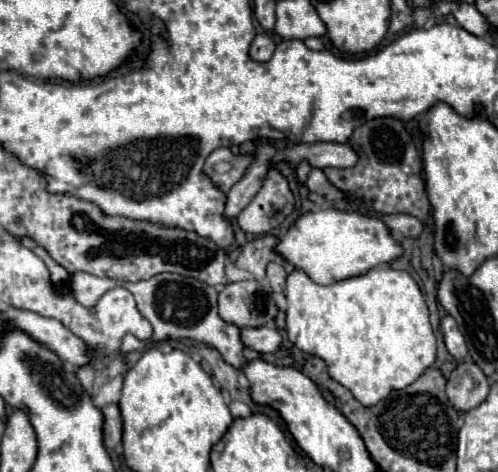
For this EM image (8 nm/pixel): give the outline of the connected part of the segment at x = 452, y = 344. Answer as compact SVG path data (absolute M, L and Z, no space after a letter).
M452 316L442 318L442 334L444 334L444 342L446 342L446 348L448 348L450 356L456 358L456 360L462 360L468 354L468 350L466 350L464 336L460 334Z

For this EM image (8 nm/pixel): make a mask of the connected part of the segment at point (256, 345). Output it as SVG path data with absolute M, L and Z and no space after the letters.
M242 328L242 342L260 352L260 354L270 354L270 352L276 352L280 346L282 346L282 336L276 328Z

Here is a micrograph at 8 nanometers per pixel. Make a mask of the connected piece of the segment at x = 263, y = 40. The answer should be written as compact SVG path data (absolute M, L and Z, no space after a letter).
M260 34L254 38L254 42L250 46L250 58L256 62L268 62L272 58L274 50L276 50L274 40L268 34Z

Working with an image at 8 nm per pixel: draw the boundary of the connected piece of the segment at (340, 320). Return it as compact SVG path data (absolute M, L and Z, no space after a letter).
M376 266L372 268L370 272L366 272L364 276L356 276L356 278L348 278L348 280L340 280L340 282L334 282L330 286L320 286L316 282L312 282L308 278L308 274L304 270L292 270L288 274L288 280L286 280L286 300L288 300L288 314L286 314L286 332L288 332L288 338L290 342L300 348L304 354L312 354L312 356L318 356L322 358L326 364L328 364L328 372L330 376L340 382L342 386L346 386L354 398L358 402L362 402L364 406L374 406L378 404L382 398L386 398L392 390L402 390L406 386L410 386L412 382L416 382L420 378L420 374L430 368L436 360L436 336L434 336L434 330L432 330L432 324L430 324L430 312L428 312L428 306L424 302L424 296L418 288L418 284L414 282L414 278L404 272L404 270L394 270L390 266Z

